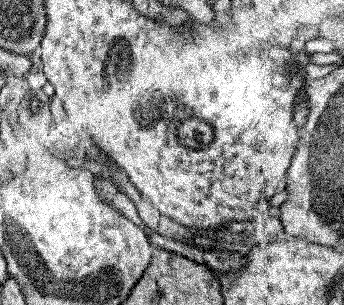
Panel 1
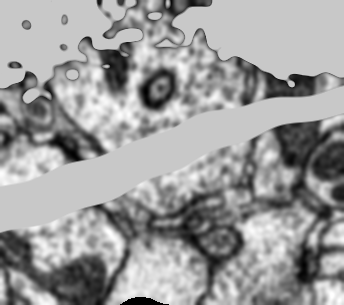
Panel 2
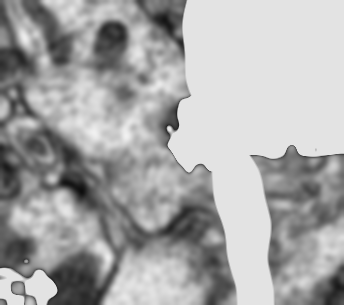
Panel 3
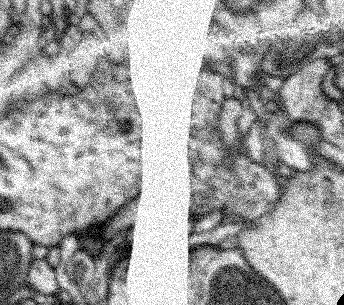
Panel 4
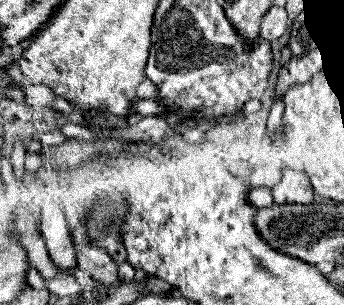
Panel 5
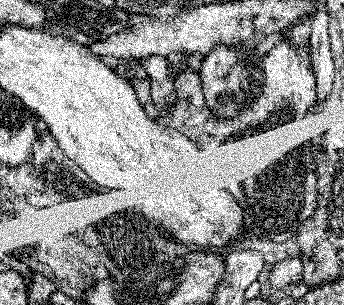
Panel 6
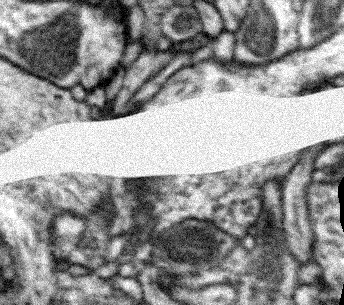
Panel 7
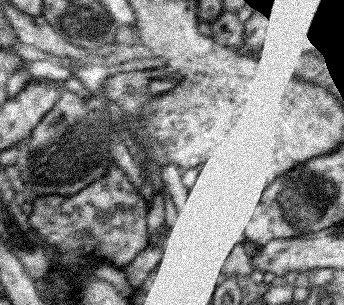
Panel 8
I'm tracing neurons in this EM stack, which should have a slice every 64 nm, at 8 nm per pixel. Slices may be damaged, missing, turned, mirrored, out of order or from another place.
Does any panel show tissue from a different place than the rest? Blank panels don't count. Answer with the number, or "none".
6

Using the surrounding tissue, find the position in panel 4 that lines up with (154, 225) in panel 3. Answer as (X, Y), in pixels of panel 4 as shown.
(264, 205)

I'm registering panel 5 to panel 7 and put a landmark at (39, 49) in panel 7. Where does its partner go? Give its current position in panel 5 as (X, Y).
(175, 35)

